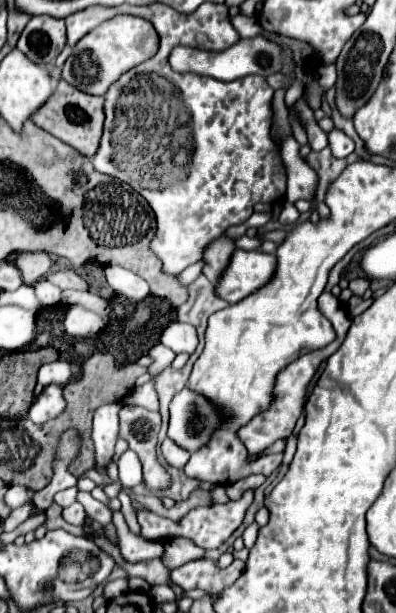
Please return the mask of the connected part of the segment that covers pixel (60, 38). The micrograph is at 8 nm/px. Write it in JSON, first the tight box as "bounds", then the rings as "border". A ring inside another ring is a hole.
{"bounds":[16,17,66,65],"border":[[[32,17],[24,27],[16,47],[36,65],[52,63],[66,45],[64,21],[52,17]]]}

